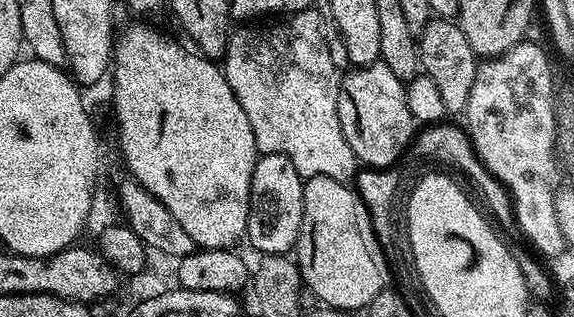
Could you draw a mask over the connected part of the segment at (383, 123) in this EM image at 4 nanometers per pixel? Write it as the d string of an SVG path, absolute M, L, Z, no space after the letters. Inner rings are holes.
M382 60L348 69L339 87L339 123L364 167L382 168L396 165L404 157L417 134L417 123L405 100L406 85ZM348 72L348 74L346 74Z

